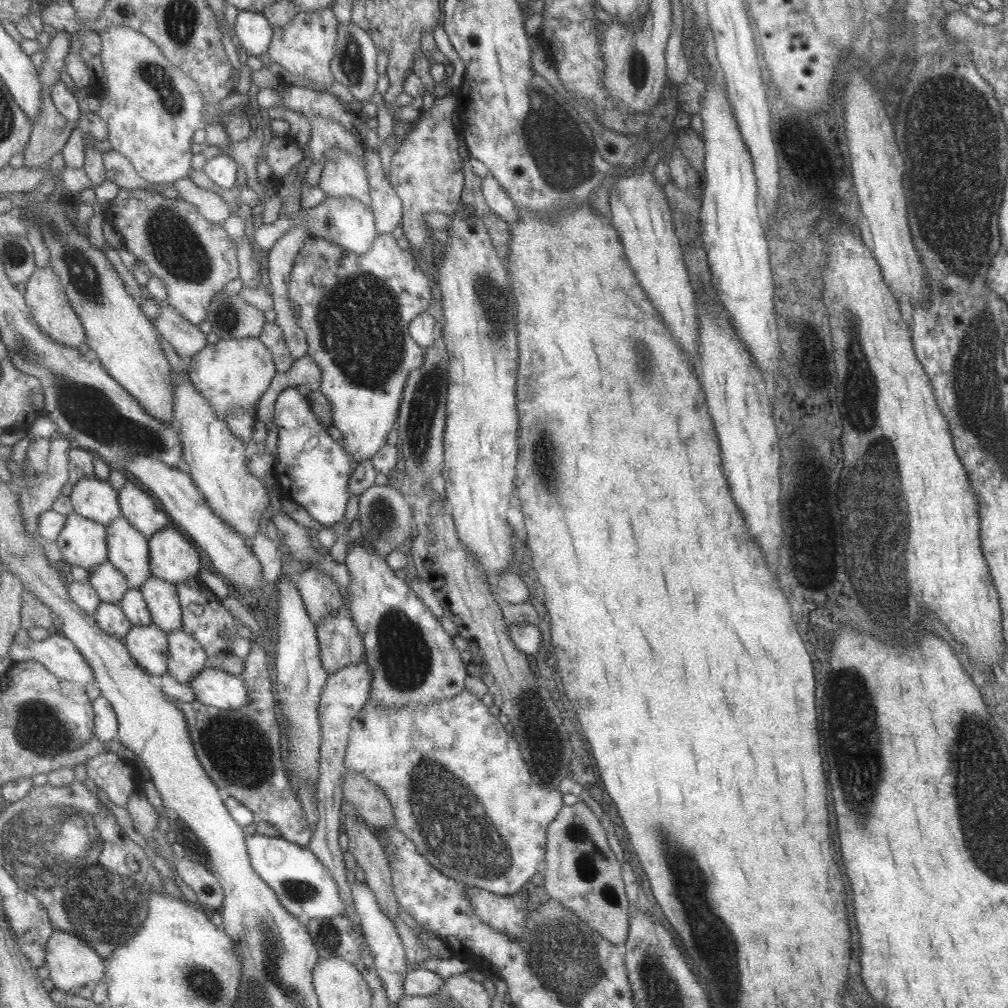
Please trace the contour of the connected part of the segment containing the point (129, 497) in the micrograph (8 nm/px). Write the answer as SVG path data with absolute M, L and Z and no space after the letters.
M126 481L119 490L122 515L126 516L131 525L150 539L159 530L173 528L175 522L169 513L157 504L156 497L150 496L135 484Z

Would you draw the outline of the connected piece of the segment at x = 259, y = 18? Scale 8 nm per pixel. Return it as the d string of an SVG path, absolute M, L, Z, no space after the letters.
M245 10L237 14L235 32L247 56L269 54L274 29L272 22L262 12Z

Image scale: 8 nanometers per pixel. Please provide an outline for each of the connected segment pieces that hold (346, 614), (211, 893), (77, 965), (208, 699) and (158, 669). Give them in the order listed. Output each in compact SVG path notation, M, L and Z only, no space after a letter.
M348 600L339 614L323 621L318 629L321 658L325 670L330 674L339 672L350 664L359 664L364 660L365 645L356 629Z
M184 856L177 861L180 878L196 893L198 902L209 911L219 911L224 904L224 888L219 879L203 864Z
M58 930L52 934L48 942L47 964L49 968L49 978L60 990L78 989L80 986L87 986L89 982L99 982L106 980L108 972L107 960L104 959L92 946L76 934Z
M208 666L190 680L196 700L209 706L238 709L249 702L249 689L242 677Z
M155 623L134 625L124 638L133 658L150 675L168 672L170 646L168 632Z

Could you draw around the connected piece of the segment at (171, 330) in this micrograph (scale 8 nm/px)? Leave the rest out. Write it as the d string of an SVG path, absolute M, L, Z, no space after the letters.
M167 303L163 305L159 318L155 319L154 326L161 337L166 338L175 350L186 360L193 357L208 345L207 334L201 332L198 326L185 320L175 308Z

